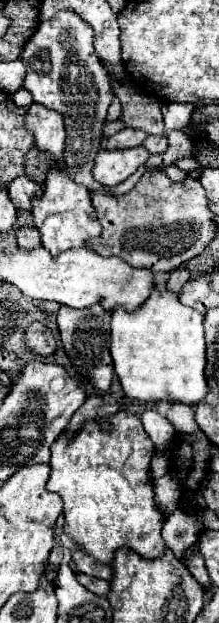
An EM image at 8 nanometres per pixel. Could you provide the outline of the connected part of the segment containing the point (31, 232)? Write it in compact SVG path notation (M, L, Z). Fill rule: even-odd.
M21 226L17 230L17 244L21 248L27 248L27 250L39 248L41 246L41 236L39 236L37 228L35 226Z

